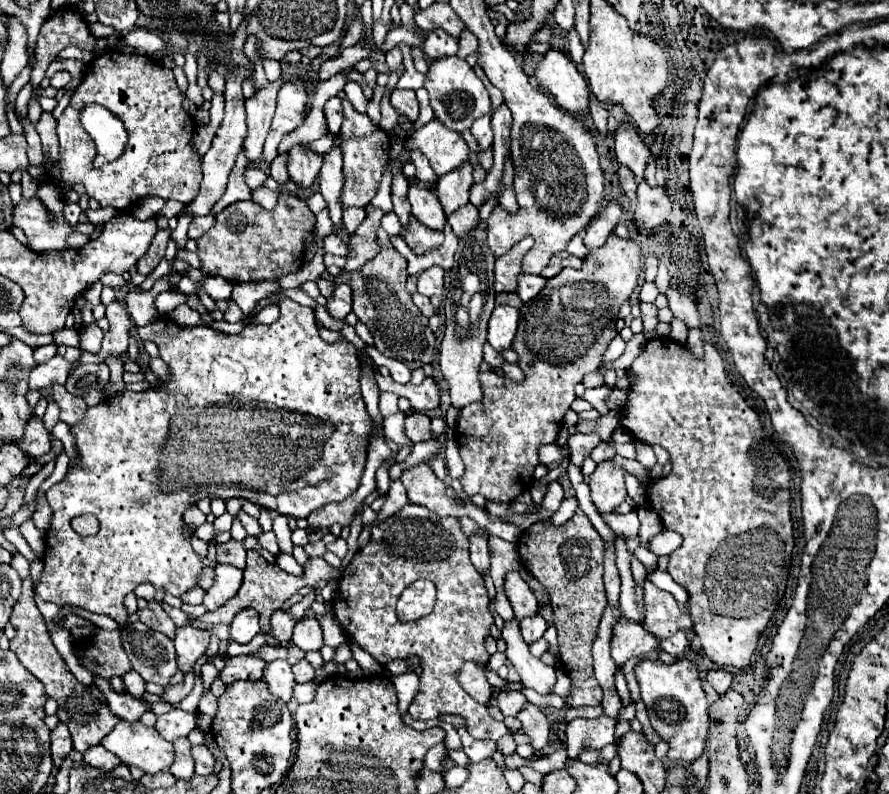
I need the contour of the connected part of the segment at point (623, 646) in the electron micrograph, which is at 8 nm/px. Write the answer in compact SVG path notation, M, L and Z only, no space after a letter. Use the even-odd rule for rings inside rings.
M622 617L612 635L612 659L616 665L624 665L630 657L646 655L648 651L654 651L658 647L658 639L646 631L638 621Z

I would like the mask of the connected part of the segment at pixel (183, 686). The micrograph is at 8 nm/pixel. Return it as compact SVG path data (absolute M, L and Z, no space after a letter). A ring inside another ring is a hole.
M188 671L184 675L184 681L178 683L178 685L174 685L174 687L166 687L162 697L164 697L164 701L168 701L168 703L174 705L174 703L182 701L192 691L192 685L194 685L194 671Z

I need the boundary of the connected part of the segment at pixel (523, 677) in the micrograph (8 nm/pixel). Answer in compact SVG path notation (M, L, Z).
M518 619L506 621L502 629L502 637L508 645L506 655L512 661L514 669L520 673L520 683L538 691L540 695L550 695L556 685L556 671L554 667L548 667L540 659L530 655L528 645L520 635Z

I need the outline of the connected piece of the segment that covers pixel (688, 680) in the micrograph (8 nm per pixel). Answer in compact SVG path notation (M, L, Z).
M660 659L642 661L636 665L636 679L640 683L642 701L646 703L654 731L670 743L668 759L692 763L704 751L704 741L710 725L708 701L696 665L688 659L678 659L672 665L666 665Z

